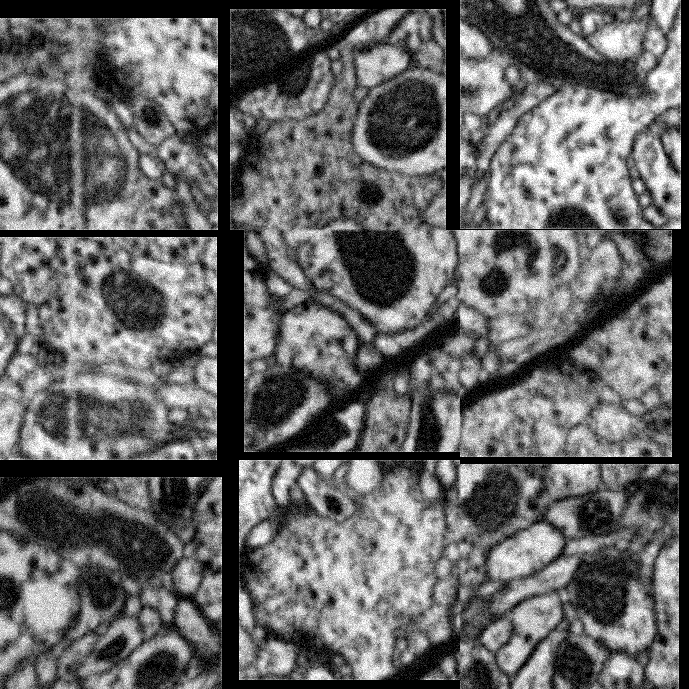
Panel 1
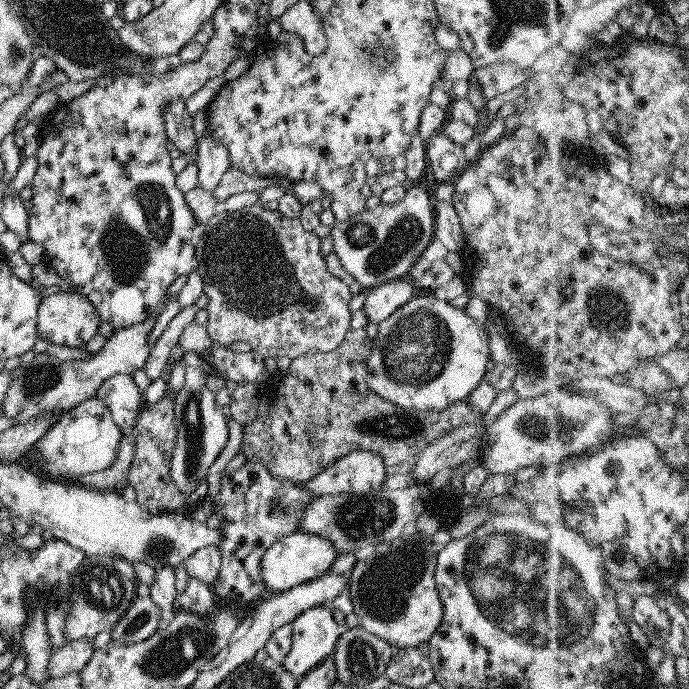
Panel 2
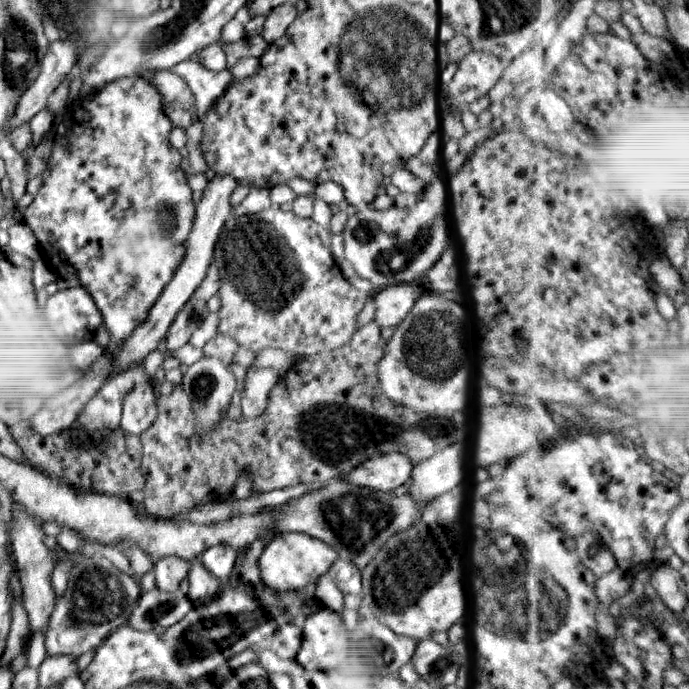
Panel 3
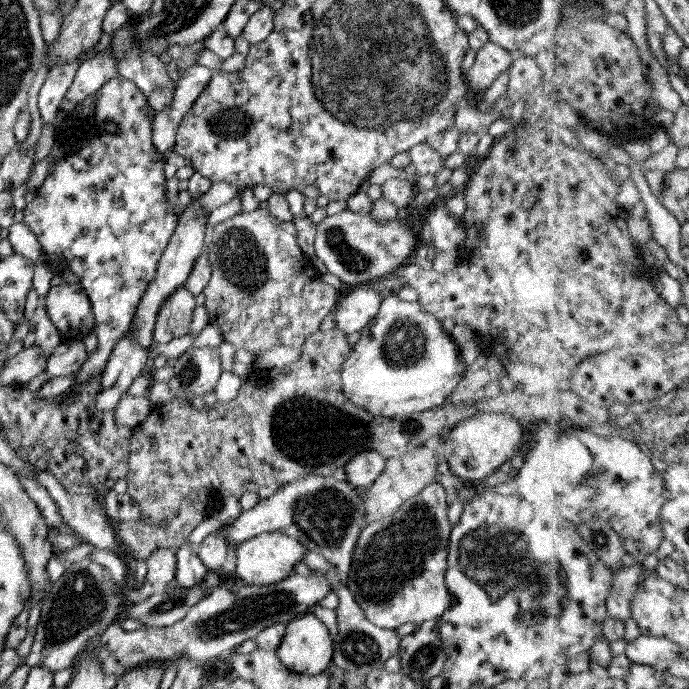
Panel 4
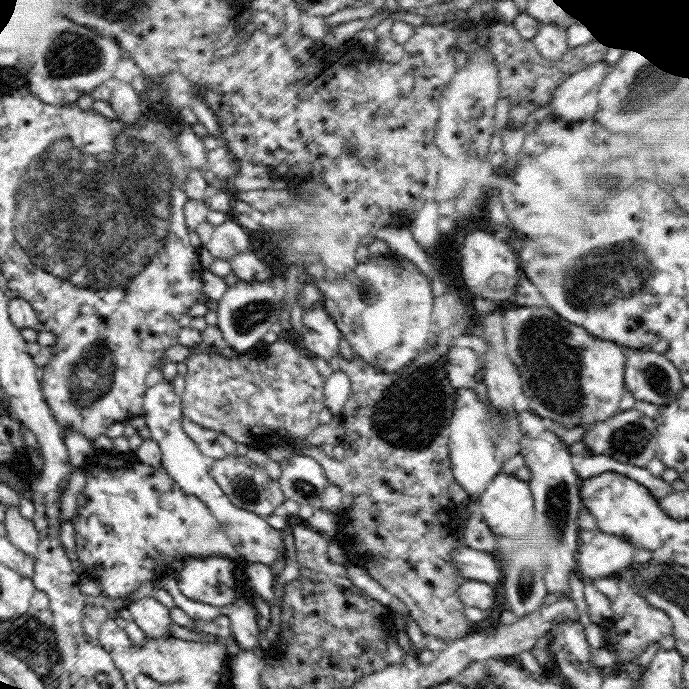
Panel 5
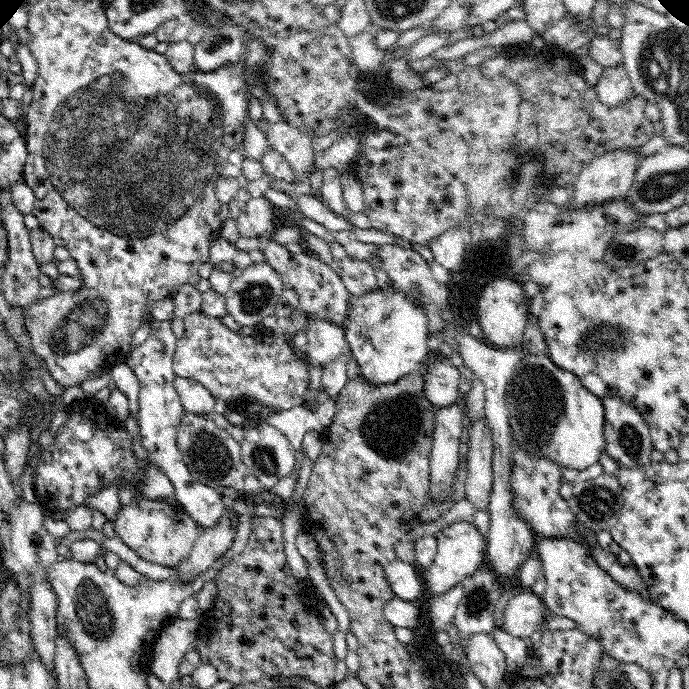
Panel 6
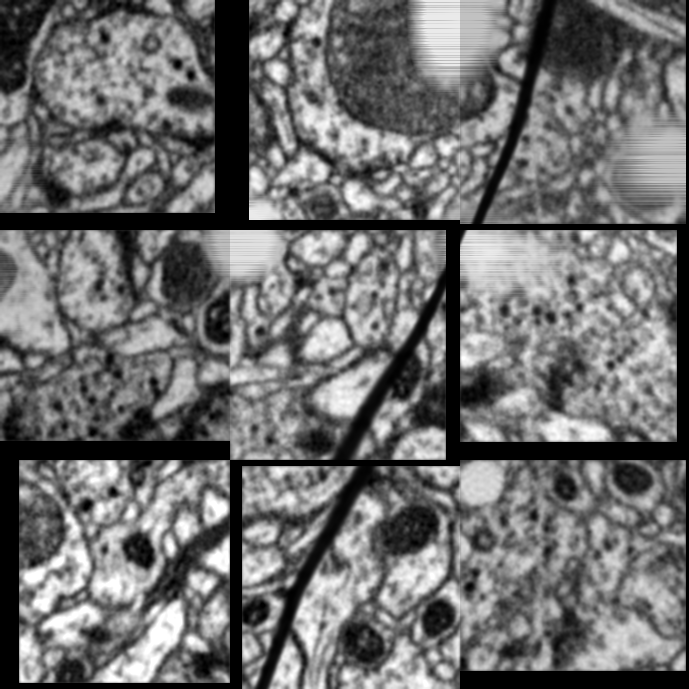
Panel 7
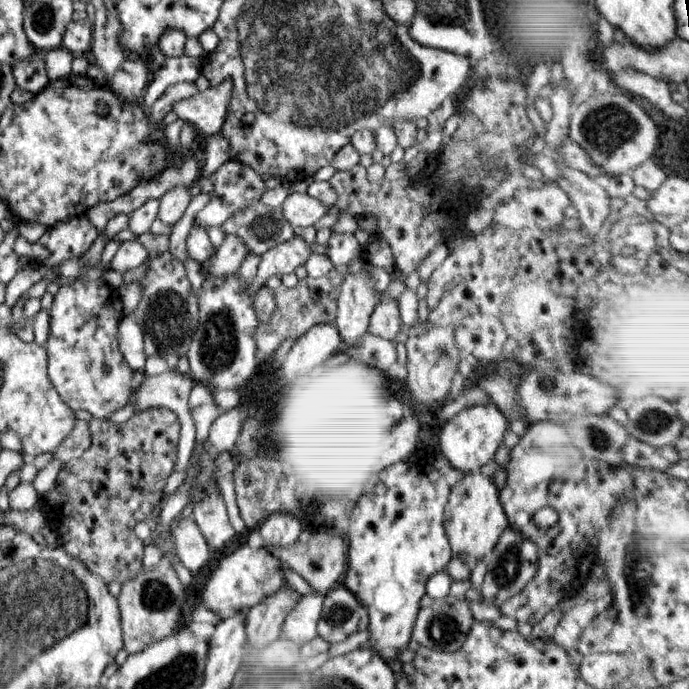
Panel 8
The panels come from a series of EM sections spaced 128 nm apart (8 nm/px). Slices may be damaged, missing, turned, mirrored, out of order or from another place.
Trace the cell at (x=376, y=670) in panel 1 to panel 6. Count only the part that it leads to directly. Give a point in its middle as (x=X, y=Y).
(x=124, y=153)

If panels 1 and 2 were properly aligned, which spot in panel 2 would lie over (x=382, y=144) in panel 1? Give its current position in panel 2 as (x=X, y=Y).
(x=403, y=376)

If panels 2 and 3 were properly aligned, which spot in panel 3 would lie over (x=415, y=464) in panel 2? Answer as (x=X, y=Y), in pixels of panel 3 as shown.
(x=443, y=464)

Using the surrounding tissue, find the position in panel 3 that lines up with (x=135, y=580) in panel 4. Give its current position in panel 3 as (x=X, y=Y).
(x=143, y=580)

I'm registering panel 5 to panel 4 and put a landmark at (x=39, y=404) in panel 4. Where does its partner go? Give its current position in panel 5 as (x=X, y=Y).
(x=288, y=651)

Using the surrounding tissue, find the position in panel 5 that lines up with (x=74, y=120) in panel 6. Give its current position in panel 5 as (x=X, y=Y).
(x=29, y=190)

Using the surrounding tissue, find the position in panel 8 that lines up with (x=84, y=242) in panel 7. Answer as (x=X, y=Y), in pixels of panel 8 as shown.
(x=66, y=325)

